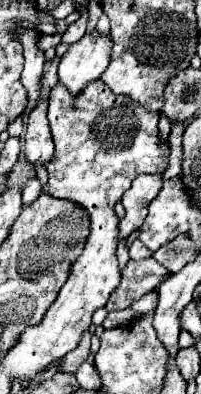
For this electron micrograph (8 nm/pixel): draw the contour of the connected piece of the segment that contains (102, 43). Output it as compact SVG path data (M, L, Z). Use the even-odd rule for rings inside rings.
M98 30L86 32L78 42L70 44L60 60L58 76L60 82L72 92L80 94L92 80L108 68L112 50L110 34L100 34Z

